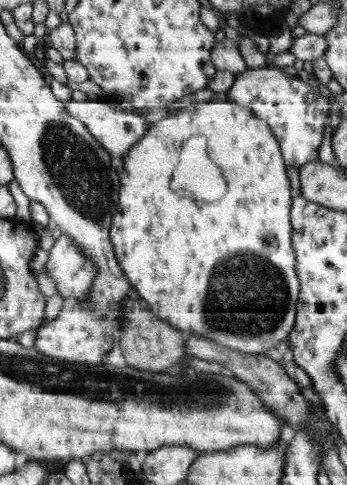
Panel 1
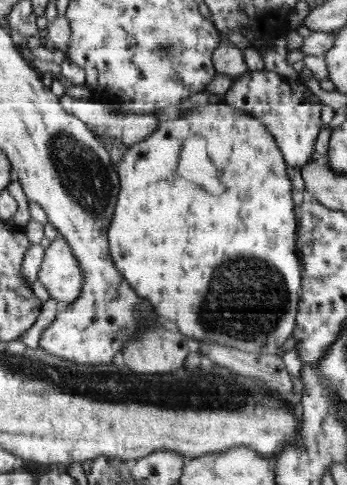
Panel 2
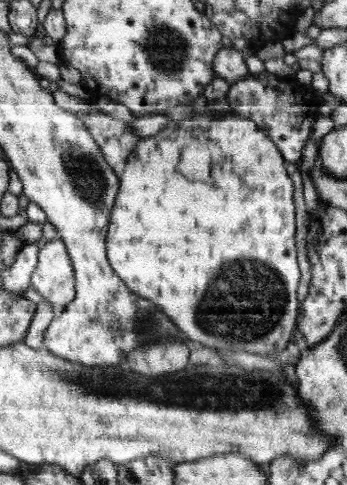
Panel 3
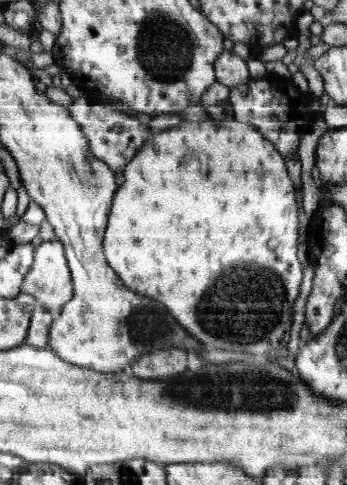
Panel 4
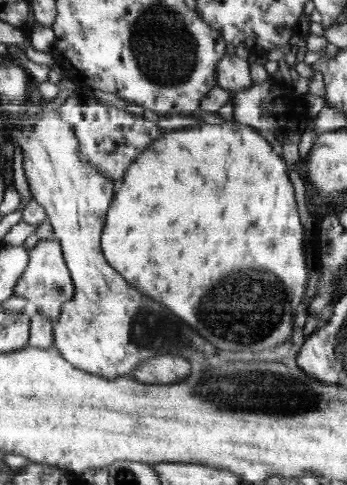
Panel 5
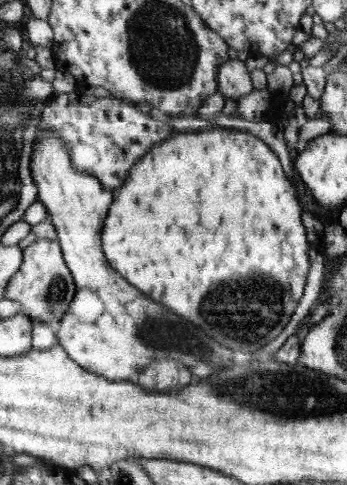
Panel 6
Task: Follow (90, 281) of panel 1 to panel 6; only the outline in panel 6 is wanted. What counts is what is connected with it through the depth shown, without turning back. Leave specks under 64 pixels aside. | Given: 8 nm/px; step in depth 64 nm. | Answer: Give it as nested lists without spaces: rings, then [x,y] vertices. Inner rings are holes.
[[[39,238],[29,248],[25,248],[23,266],[15,274],[13,282],[9,282],[7,300],[21,304],[23,316],[31,316],[33,322],[35,320],[47,322],[47,324],[51,324],[51,328],[55,328],[55,334],[59,334],[61,322],[65,320],[77,292],[79,290],[77,290],[75,278],[67,266],[65,254],[63,254],[63,244],[59,240],[53,242],[47,238]]]

